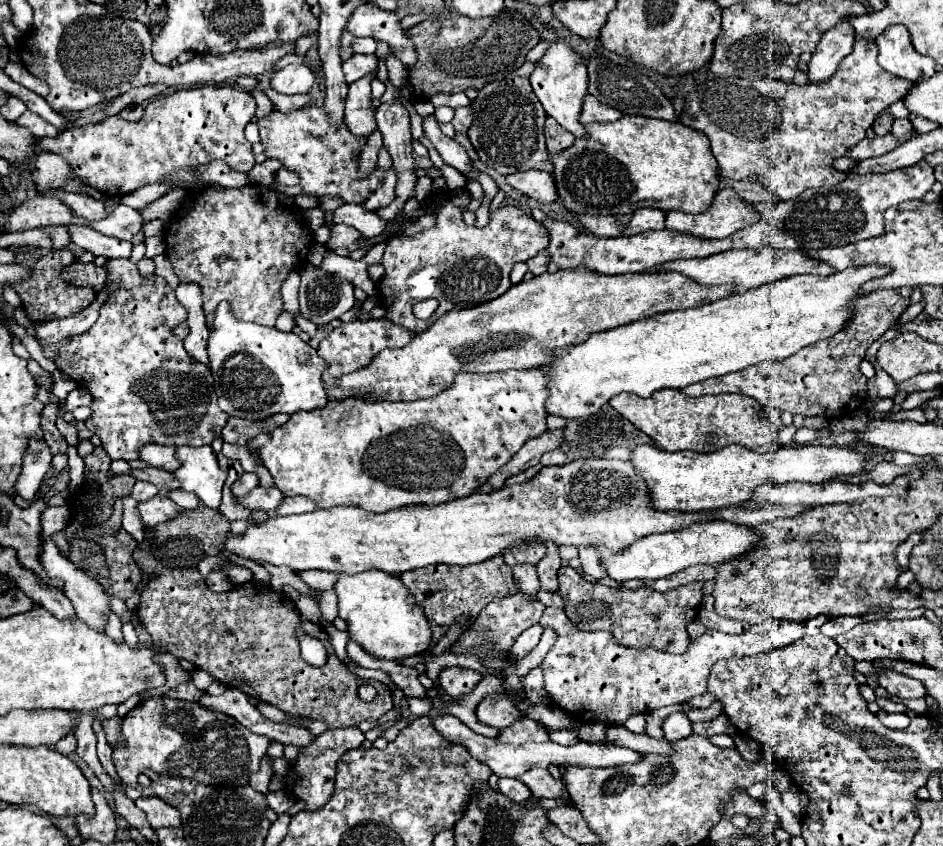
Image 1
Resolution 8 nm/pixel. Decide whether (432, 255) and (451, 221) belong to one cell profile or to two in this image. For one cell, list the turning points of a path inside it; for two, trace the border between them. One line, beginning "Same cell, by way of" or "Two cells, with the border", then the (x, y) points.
Same cell, by way of (442, 238)

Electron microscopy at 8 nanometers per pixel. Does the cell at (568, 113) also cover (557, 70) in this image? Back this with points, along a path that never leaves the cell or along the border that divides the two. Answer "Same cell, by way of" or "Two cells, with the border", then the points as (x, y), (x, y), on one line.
Same cell, by way of (557, 104), (550, 85)

